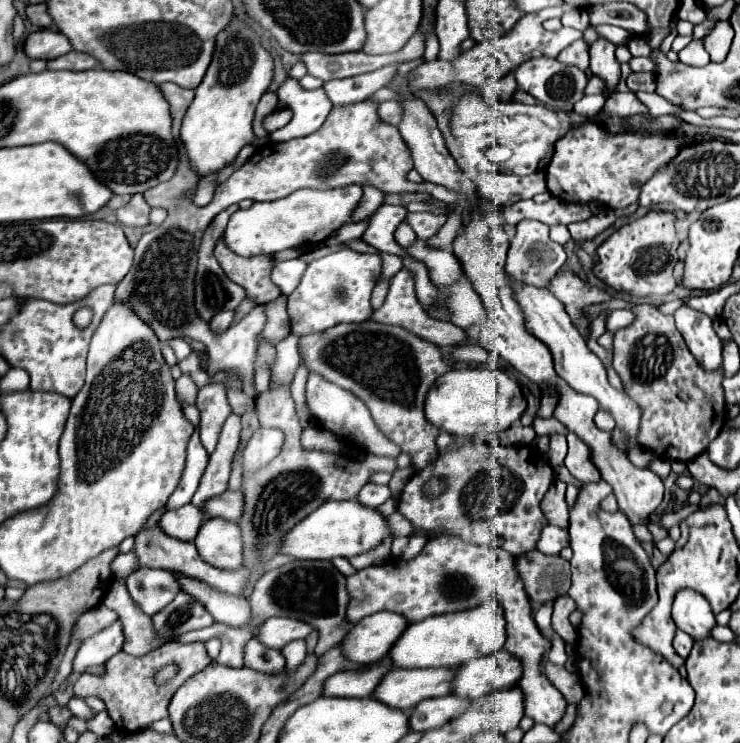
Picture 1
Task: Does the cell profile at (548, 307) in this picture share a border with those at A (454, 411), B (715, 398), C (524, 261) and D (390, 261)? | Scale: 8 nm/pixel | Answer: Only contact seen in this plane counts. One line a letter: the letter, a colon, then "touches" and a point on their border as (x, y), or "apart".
A: apart
B: touches (640, 415)
C: touches (527, 283)
D: apart

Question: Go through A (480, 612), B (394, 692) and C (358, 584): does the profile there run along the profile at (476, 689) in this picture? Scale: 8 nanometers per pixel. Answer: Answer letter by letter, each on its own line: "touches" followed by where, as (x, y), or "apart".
A: touches (480, 657)
B: touches (453, 679)
C: touches (521, 662)

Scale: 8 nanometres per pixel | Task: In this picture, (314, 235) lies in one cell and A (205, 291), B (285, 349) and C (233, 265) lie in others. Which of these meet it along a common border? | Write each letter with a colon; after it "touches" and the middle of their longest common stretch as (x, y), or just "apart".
A: touches (227, 221)
B: apart
C: touches (240, 254)

